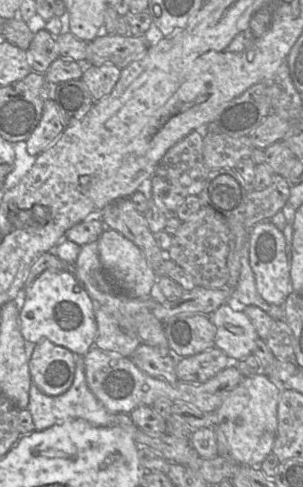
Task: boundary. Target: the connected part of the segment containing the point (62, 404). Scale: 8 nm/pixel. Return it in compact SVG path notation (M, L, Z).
M75 355L75 363L76 367L73 382L62 394L45 394L31 381L27 408L32 415L36 431L44 430L52 425L62 423L69 419L83 419L95 426L112 427L115 425L114 414L122 413L107 410L91 392L86 381L83 355Z

